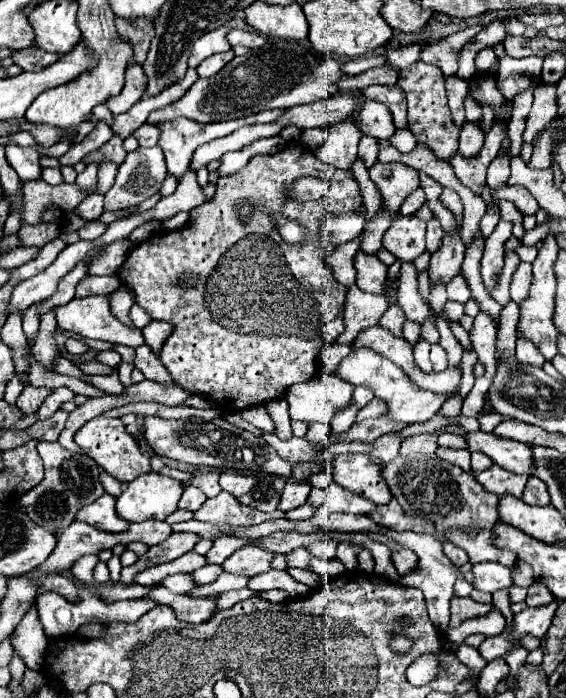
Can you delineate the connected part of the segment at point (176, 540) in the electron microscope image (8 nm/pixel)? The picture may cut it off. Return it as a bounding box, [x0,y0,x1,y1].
[122,533,202,585]

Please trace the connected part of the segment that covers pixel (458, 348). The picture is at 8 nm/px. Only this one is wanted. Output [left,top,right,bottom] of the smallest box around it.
[437,318,463,367]

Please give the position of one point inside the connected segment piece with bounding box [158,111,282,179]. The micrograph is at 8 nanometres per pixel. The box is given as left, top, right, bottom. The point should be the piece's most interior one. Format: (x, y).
(179, 138)

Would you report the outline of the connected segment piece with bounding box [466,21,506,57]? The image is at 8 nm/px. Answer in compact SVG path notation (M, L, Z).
M494 21L494 23L490 23L490 25L486 27L486 31L478 33L478 35L472 39L472 43L466 47L466 51L468 51L470 57L476 57L476 53L478 53L480 49L484 49L484 47L494 47L494 45L502 43L504 37L506 37L504 23Z

